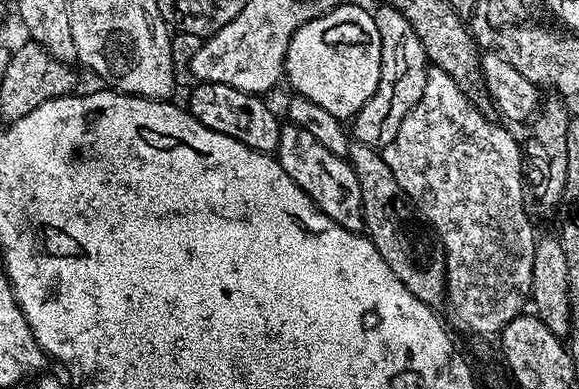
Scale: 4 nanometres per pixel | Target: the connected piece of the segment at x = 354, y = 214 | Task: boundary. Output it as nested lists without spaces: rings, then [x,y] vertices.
[[[280,125],[277,161],[290,178],[313,199],[317,209],[325,212],[325,216],[347,230],[359,232],[364,229],[361,188],[358,187],[358,178],[351,163],[340,155],[329,152],[325,144],[313,137],[313,132],[309,132],[304,126]]]

